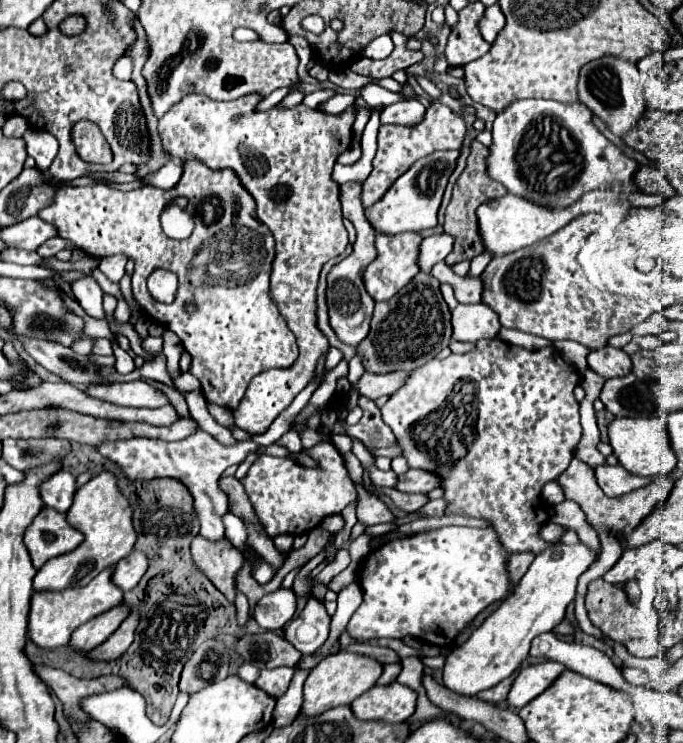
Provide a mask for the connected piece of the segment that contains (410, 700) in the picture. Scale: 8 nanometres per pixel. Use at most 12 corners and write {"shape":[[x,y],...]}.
{"shape":[[391,682],[361,694],[359,720],[405,722],[417,692]]}

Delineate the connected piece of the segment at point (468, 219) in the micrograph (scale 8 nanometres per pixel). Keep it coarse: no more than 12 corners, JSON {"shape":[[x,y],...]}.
{"shape":[[473,140],[445,212],[455,264],[483,252],[475,210],[507,190],[487,174]]}

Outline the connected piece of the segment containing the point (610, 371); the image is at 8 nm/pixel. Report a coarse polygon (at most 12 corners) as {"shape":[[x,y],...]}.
{"shape":[[603,346],[587,356],[589,368],[605,380],[625,376],[629,354]]}

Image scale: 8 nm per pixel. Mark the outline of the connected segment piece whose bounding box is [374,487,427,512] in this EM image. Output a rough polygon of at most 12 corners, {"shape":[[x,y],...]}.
{"shape":[[374,488],[389,496],[403,512],[415,512],[427,502],[425,494],[403,494]]}

